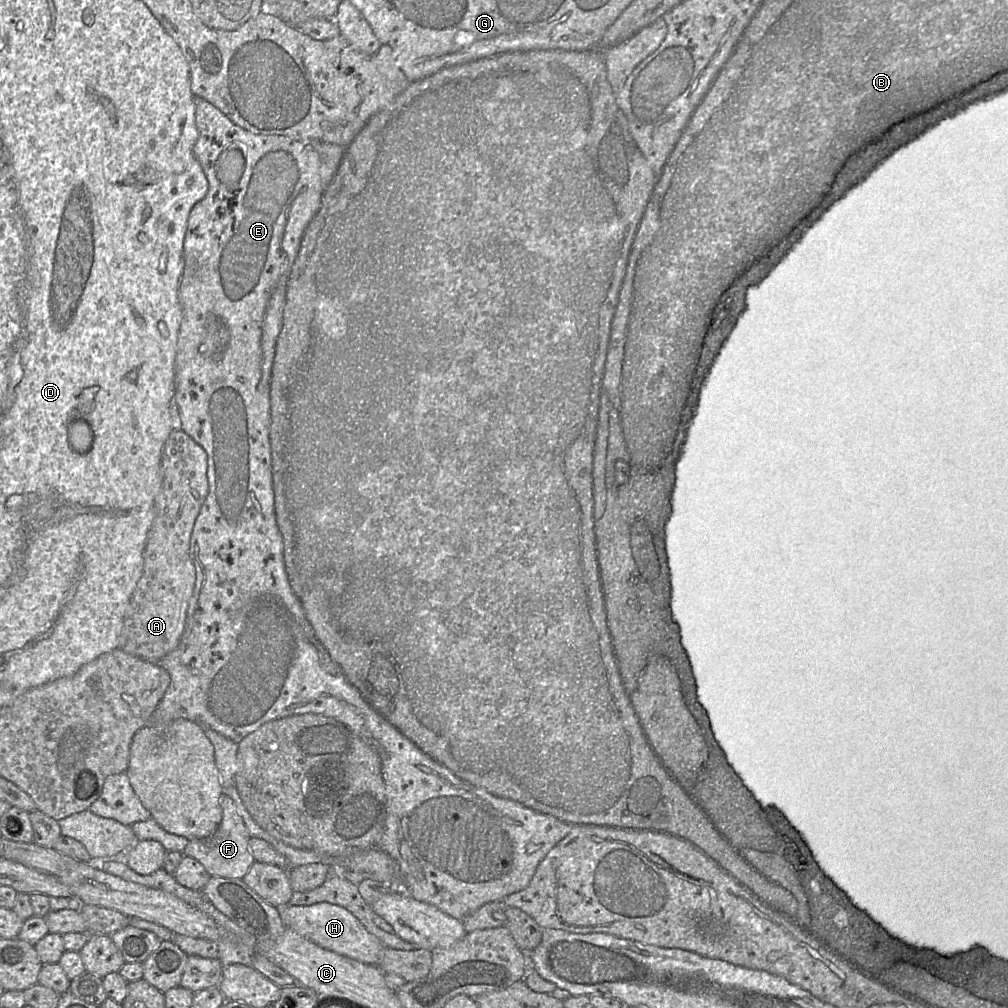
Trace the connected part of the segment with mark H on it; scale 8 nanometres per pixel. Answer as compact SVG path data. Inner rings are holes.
M322 902L310 906L286 905L279 908L280 916L287 928L291 928L302 937L316 945L352 958L364 964L376 965L385 946L381 941L369 933L361 922L347 909Z

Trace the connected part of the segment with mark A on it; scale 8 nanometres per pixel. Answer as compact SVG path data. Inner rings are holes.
M175 429L164 444L162 486L154 501L154 518L143 552L143 573L131 597L118 649L158 664L178 645L185 630L196 570L190 541L196 519L208 494L207 455L186 432Z

